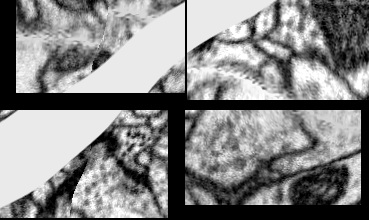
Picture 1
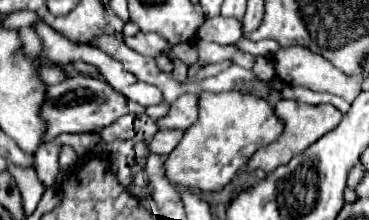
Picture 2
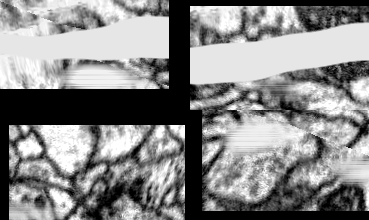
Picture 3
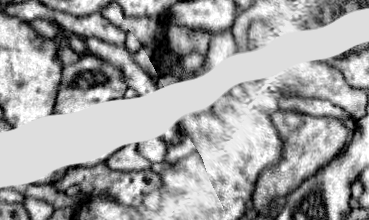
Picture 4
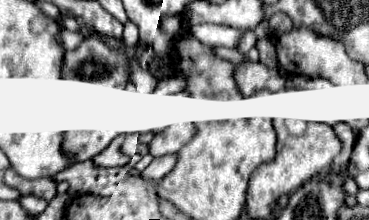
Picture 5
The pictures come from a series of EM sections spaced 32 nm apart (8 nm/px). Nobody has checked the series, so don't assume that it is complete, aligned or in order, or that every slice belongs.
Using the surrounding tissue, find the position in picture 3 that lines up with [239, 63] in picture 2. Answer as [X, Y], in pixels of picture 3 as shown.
[245, 96]

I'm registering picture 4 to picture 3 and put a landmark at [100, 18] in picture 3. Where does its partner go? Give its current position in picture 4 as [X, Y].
[118, 74]

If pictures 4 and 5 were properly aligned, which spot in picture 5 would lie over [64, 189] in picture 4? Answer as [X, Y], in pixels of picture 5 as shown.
[54, 184]

